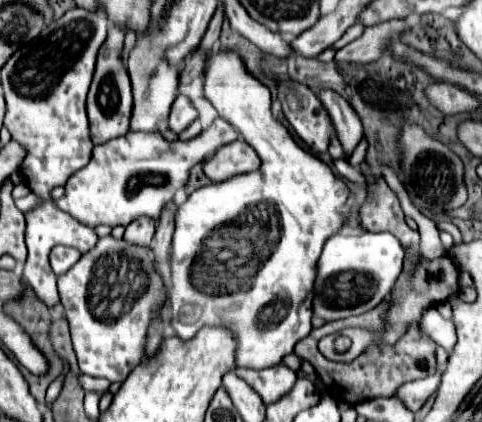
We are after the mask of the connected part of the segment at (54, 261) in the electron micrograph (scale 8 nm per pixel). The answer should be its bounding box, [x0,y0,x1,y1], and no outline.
[50,246,80,276]

